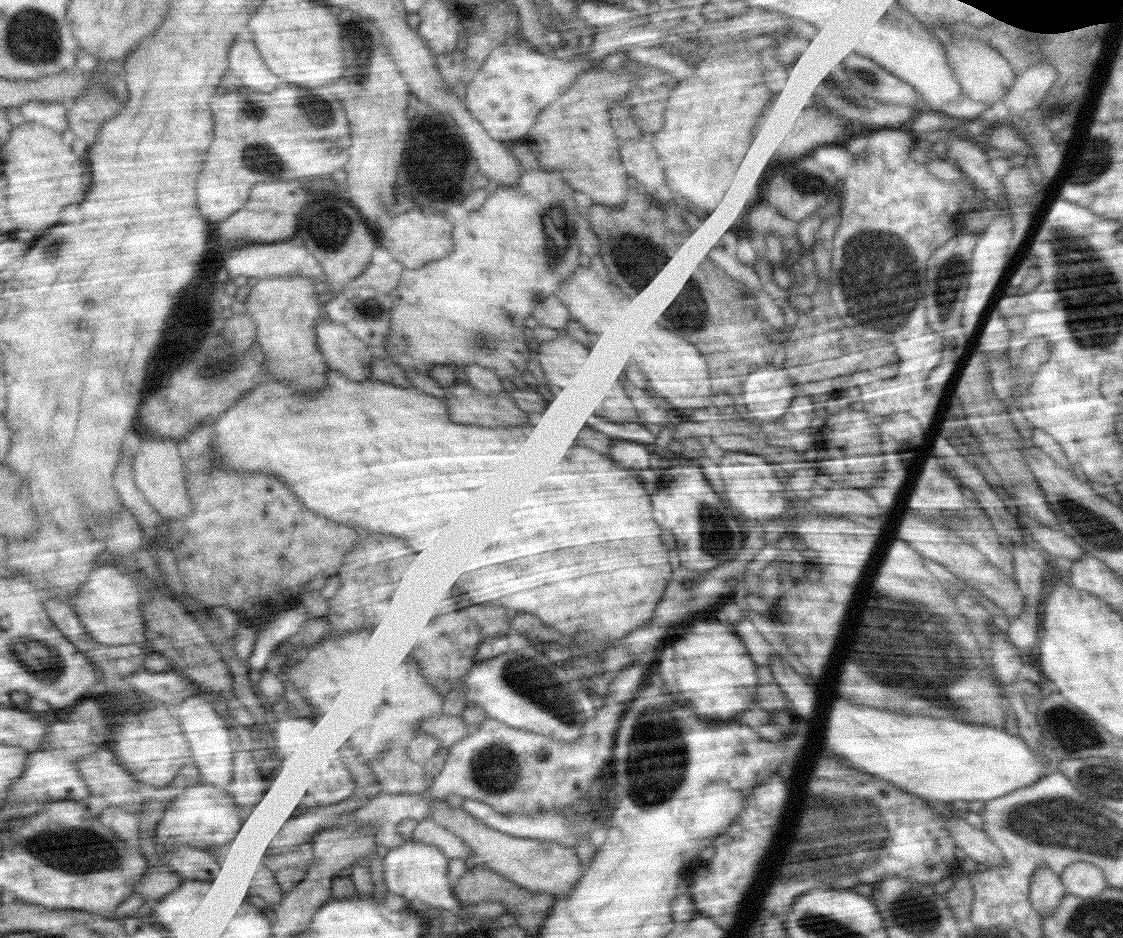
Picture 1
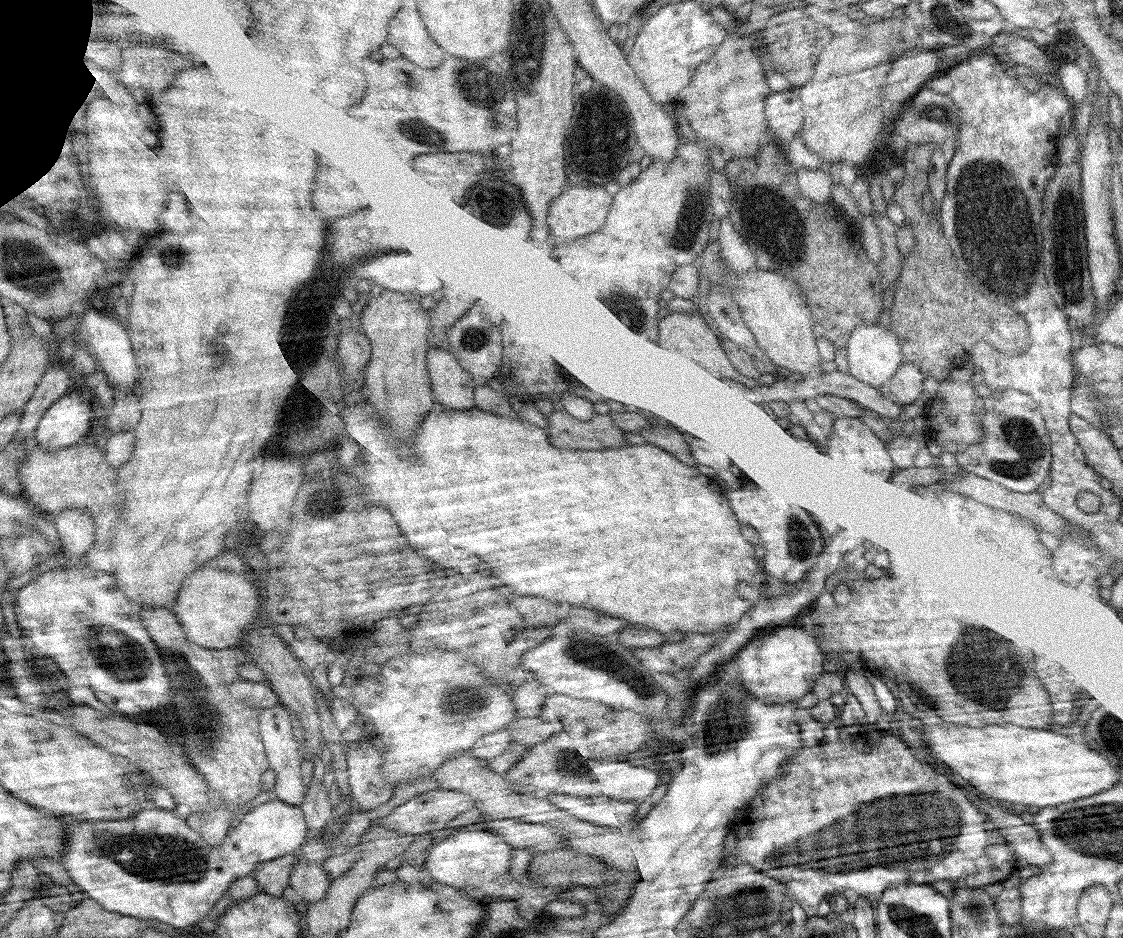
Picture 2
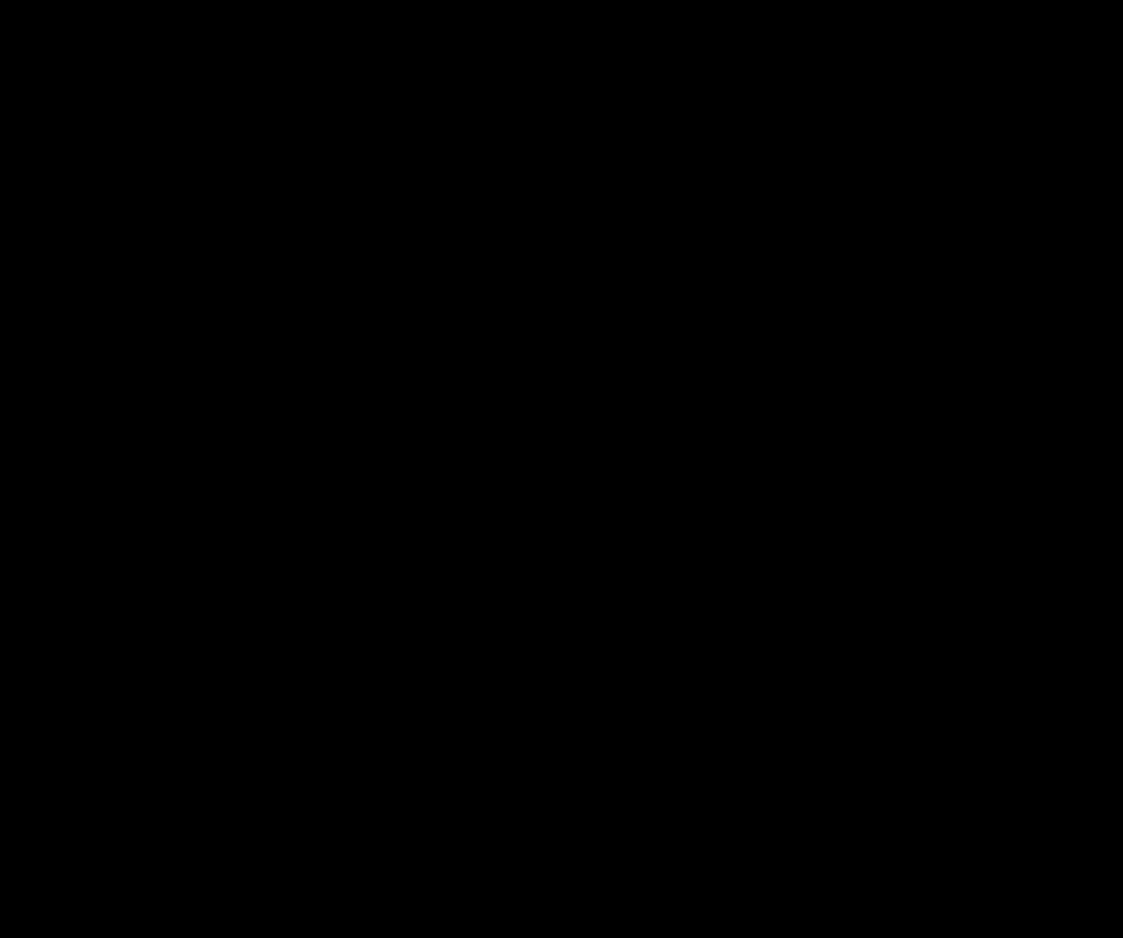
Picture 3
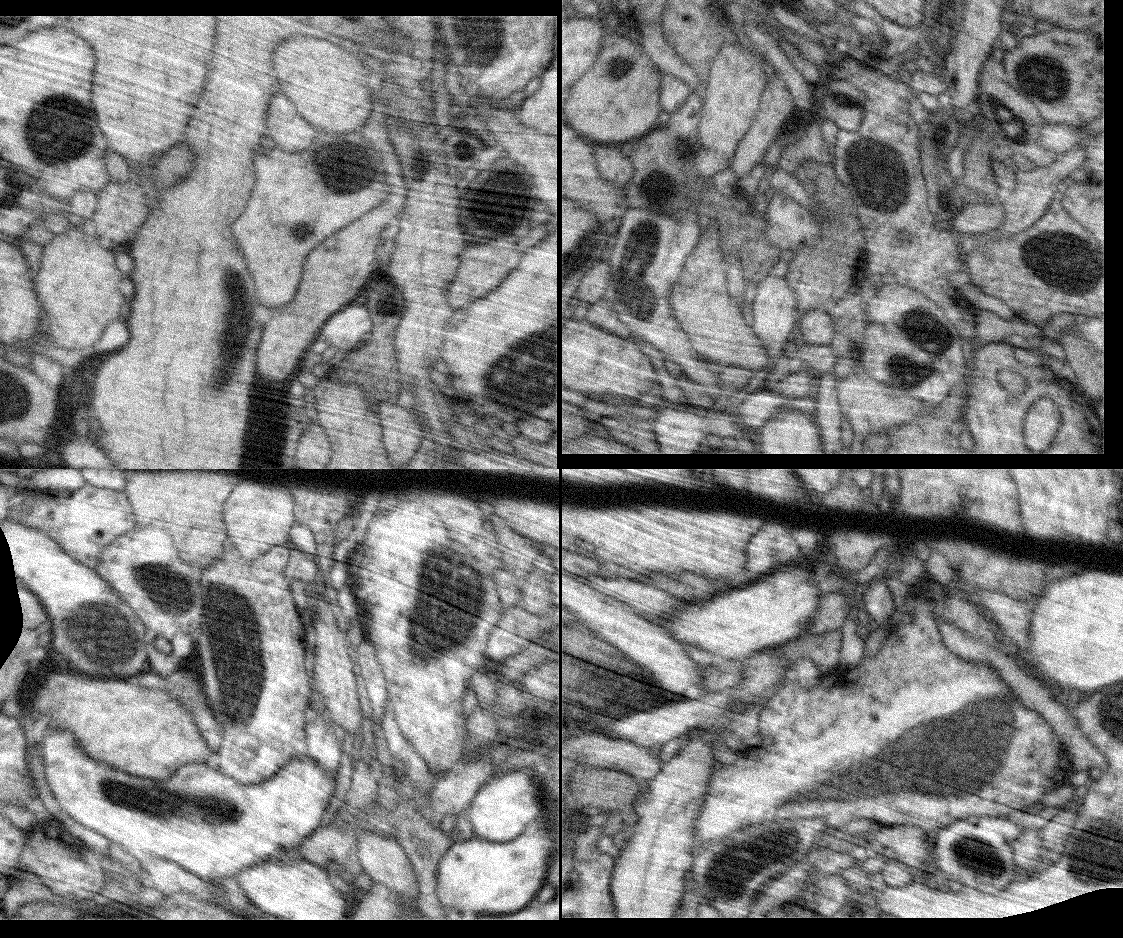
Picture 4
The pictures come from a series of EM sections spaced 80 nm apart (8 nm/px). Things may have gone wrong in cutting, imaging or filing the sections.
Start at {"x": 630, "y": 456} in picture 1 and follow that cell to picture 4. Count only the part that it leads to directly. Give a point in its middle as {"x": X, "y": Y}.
{"x": 680, "y": 432}

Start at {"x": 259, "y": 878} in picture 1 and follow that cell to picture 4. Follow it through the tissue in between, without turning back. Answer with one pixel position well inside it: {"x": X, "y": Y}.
{"x": 383, "y": 860}

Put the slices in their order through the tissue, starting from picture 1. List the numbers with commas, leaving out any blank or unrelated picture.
1, 2, 4

